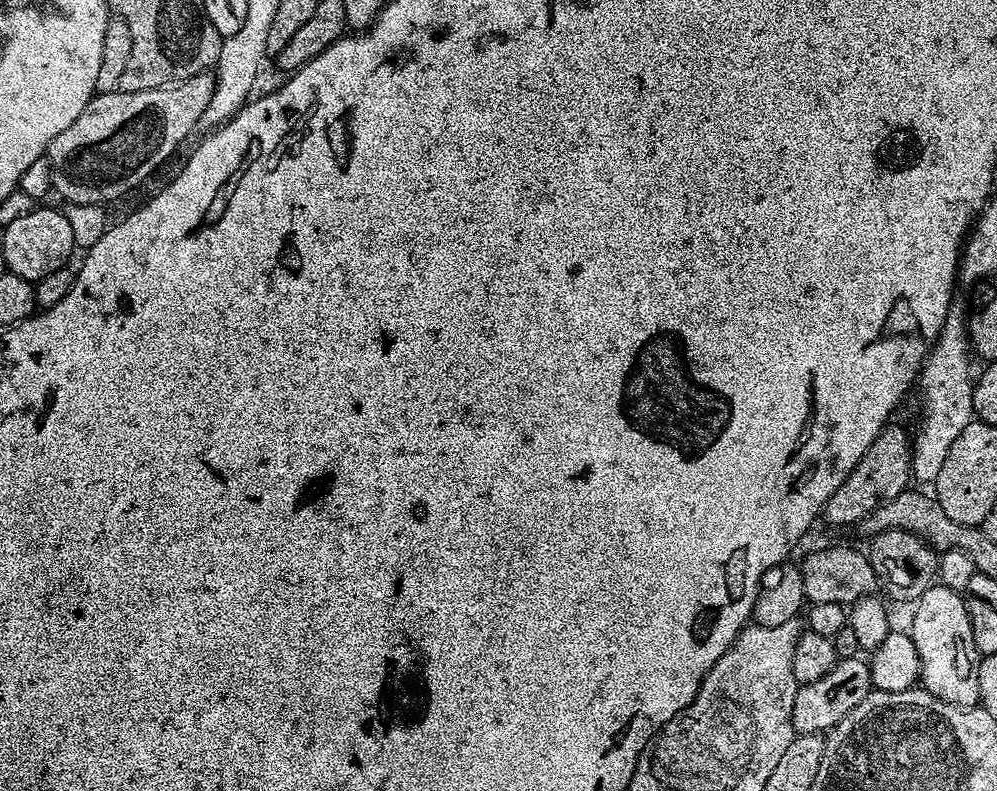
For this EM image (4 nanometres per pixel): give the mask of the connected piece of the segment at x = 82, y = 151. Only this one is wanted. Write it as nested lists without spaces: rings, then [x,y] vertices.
[[[211,71],[199,72],[179,84],[167,84],[165,88],[138,90],[137,92],[101,92],[92,97],[92,101],[50,142],[47,158],[52,171],[52,192],[60,195],[68,204],[110,205],[111,200],[127,194],[136,188],[159,164],[164,164],[176,152],[176,147],[196,132],[196,123],[206,106],[210,106],[210,97],[214,95],[215,75]]]

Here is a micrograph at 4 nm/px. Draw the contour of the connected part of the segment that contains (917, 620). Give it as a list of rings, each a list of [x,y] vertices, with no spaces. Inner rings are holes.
[[[933,583],[914,602],[916,613],[912,616],[912,628],[910,635],[914,646],[918,650],[920,659],[919,683],[929,692],[934,694],[942,702],[957,704],[960,708],[975,708],[980,703],[978,694],[978,666],[981,662],[981,655],[974,646],[974,630],[970,630],[970,614],[964,604],[964,596],[961,593],[950,590],[944,584]]]

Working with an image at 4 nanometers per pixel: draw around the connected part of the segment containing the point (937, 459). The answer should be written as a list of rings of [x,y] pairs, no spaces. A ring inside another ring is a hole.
[[[955,295],[948,307],[946,321],[936,339],[935,346],[921,368],[922,420],[914,434],[912,446],[912,477],[916,482],[931,485],[935,483],[947,451],[962,431],[975,419],[973,410],[974,372],[970,370],[970,337],[967,330],[968,309],[966,300]]]

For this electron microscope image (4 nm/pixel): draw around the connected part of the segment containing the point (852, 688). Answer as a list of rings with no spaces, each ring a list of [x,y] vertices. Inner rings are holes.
[[[859,655],[837,659],[834,670],[826,674],[823,678],[818,678],[818,682],[810,682],[797,687],[794,694],[794,710],[792,711],[792,731],[802,736],[814,736],[827,733],[862,698],[866,698],[874,691],[872,687],[872,669],[867,659],[862,660]]]

